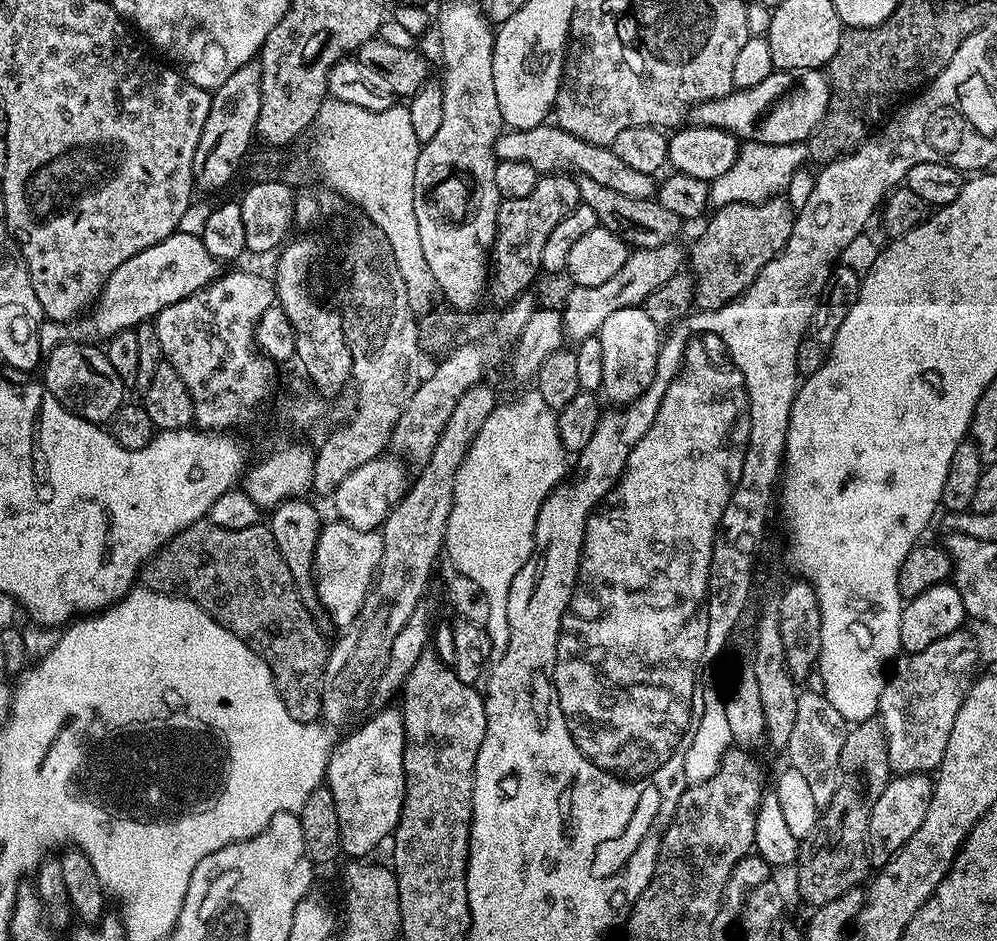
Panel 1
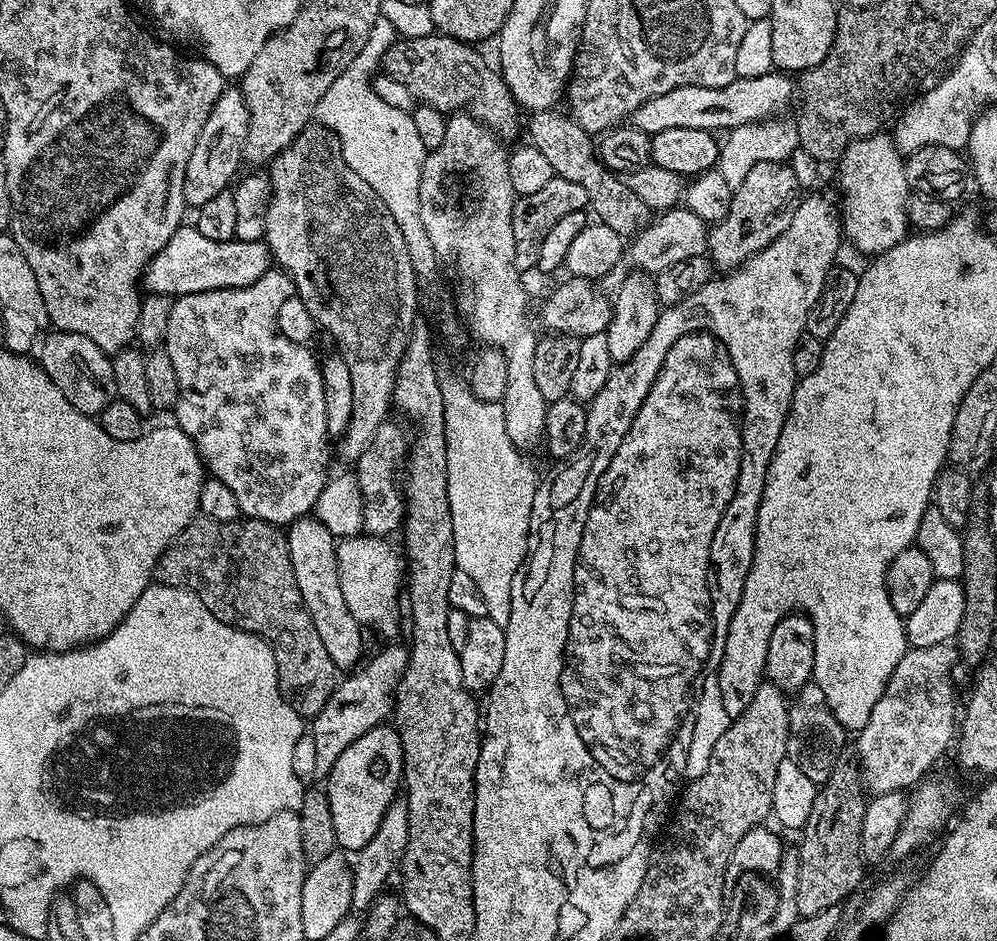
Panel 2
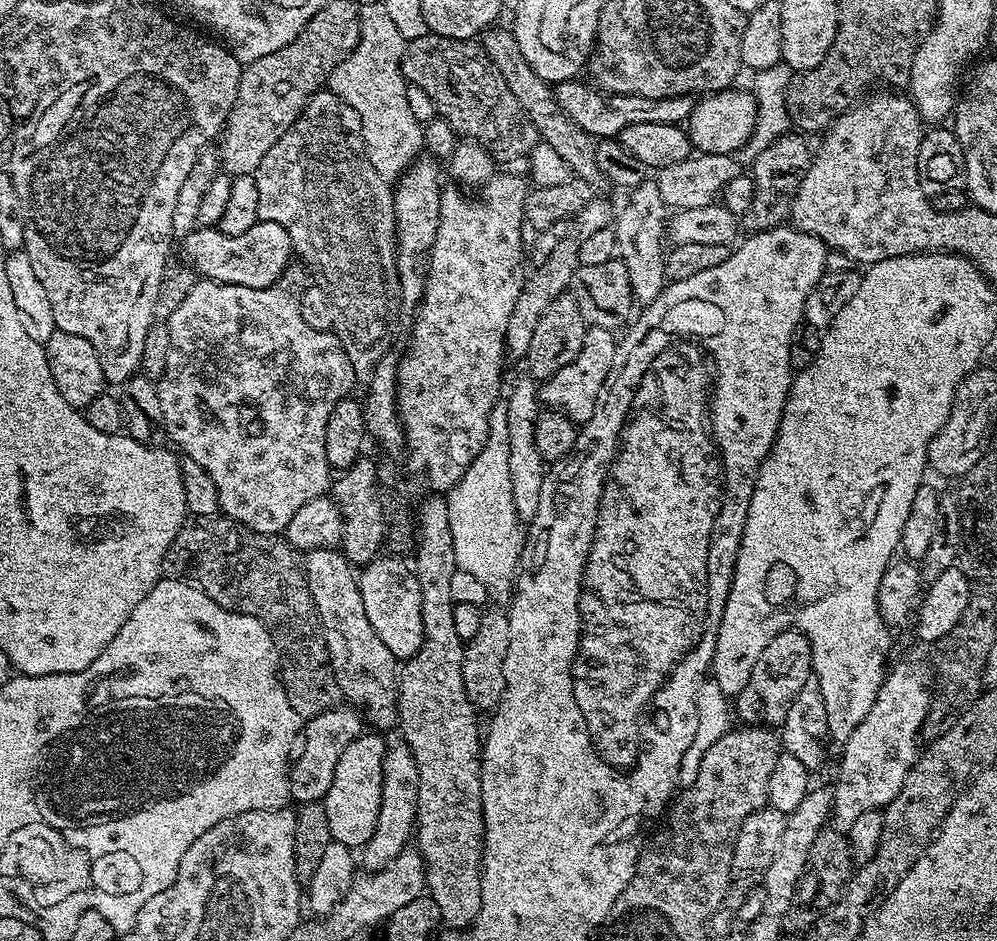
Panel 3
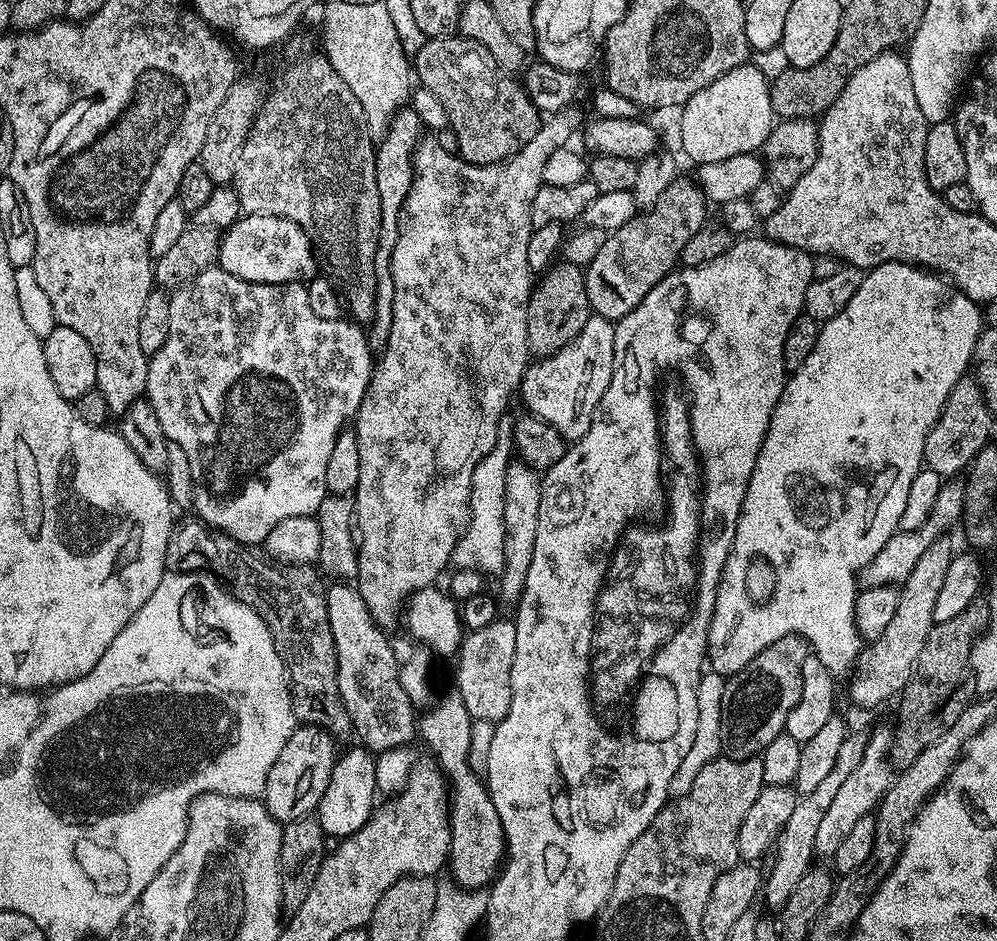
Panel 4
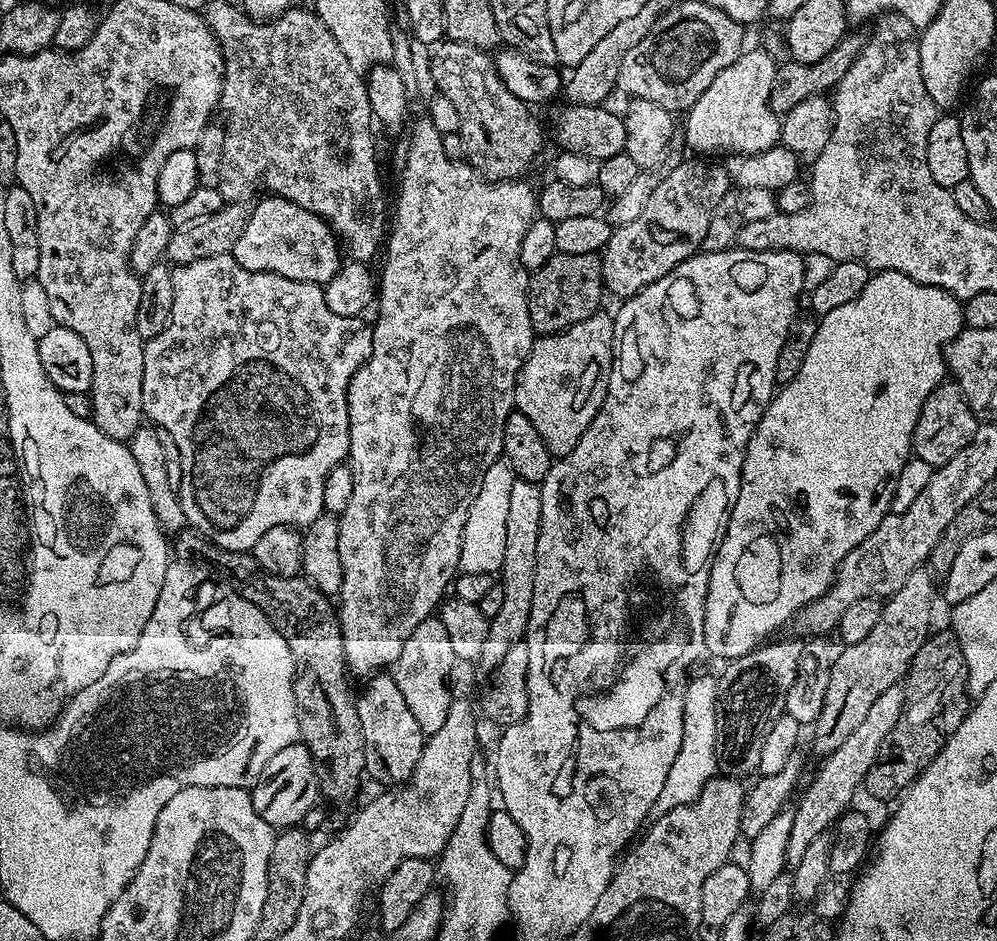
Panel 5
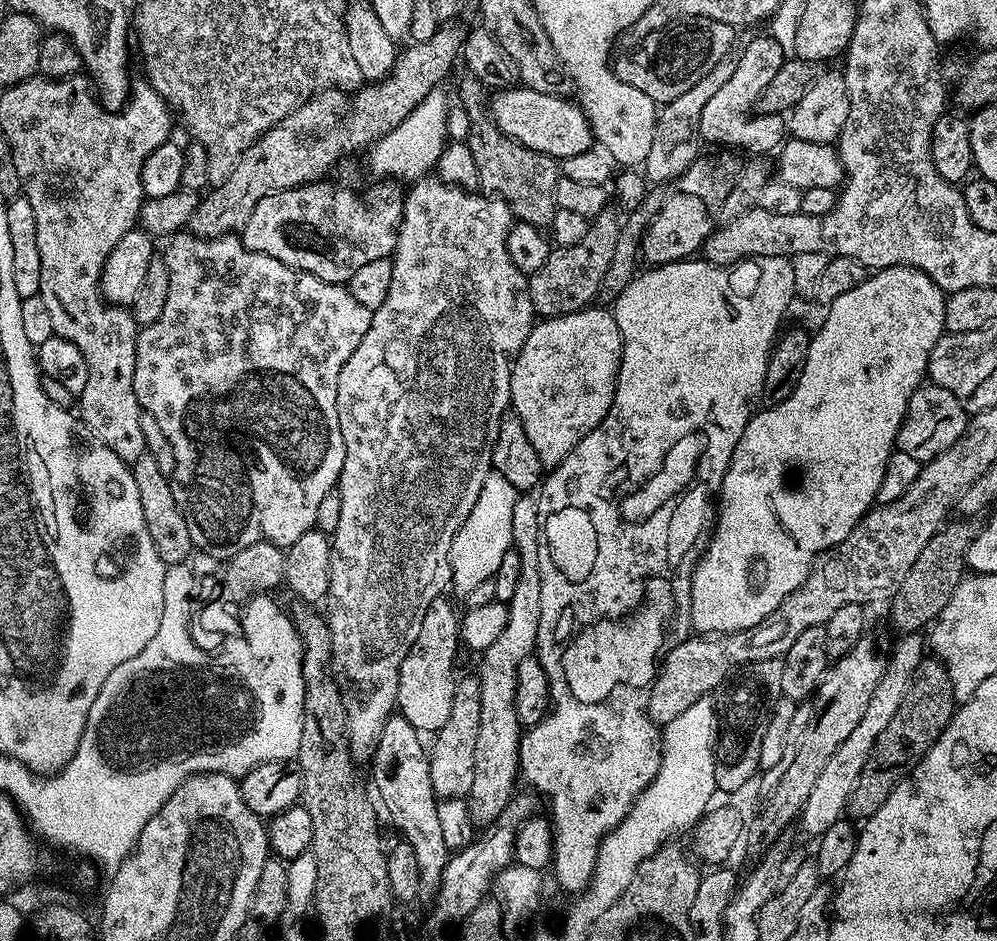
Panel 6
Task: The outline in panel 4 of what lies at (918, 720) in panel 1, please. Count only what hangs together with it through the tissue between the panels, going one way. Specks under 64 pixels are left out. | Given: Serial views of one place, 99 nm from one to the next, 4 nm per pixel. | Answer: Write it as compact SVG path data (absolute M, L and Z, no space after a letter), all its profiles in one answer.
M880 728L871 737L867 737L862 760L858 762L850 778L842 782L838 795L830 801L830 807L826 809L826 815L814 837L814 850L817 857L831 858L838 850L838 846L848 837L850 829L858 822L858 818L870 816L875 813L880 799L886 794L886 790L894 779L894 769L888 759L888 751L892 745L892 732L889 729Z

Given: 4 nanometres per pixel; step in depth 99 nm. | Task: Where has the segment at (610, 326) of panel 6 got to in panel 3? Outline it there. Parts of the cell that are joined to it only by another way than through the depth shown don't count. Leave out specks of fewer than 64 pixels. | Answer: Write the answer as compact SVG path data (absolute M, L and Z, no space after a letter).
M589 327L584 334L582 350L570 366L562 366L558 374L543 381L539 385L541 405L549 409L566 414L577 426L583 426L594 414L594 402L598 402L598 390L602 390L602 382L606 382L606 374L610 374L610 366L614 366L616 349L618 347L617 337L605 328Z

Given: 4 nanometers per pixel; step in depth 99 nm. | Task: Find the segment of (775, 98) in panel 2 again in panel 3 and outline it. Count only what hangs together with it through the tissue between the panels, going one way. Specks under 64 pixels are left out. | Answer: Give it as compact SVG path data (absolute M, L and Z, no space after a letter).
M579 79L563 80L561 84L555 85L554 95L560 109L582 129L593 138L616 138L619 137L626 126L638 126L642 122L654 122L662 124L683 125L687 121L688 115L692 113L694 103L692 96L671 96L670 98L642 98L641 96L612 96L609 98L605 93L595 90L587 83L580 84Z

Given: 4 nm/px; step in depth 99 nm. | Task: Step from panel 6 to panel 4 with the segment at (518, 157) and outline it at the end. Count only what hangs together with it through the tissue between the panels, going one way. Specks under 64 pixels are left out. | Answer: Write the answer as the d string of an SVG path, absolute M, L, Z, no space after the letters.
M453 34L450 36L433 36L428 38L425 45L414 55L414 76L418 81L419 87L428 88L431 94L442 102L443 109L446 110L448 119L447 127L458 134L458 146L460 147L459 156L471 164L500 164L503 160L508 160L534 134L538 134L542 113L540 109L532 104L532 97L524 91L519 83L516 84L511 75L501 70L498 62L482 46L466 37Z

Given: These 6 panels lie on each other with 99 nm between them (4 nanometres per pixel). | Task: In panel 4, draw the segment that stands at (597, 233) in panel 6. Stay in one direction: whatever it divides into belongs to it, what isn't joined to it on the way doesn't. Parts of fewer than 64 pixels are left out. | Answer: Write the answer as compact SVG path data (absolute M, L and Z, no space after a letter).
M556 262L543 273L532 289L528 300L526 334L528 350L533 357L553 356L562 346L566 346L586 326L588 317L593 315L592 307L586 296L584 268L579 264Z

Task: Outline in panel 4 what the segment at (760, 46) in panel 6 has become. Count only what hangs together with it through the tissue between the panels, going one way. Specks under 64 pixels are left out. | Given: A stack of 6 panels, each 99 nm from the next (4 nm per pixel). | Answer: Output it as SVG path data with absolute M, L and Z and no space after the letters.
M745 62L719 76L710 86L698 90L694 98L690 98L679 109L680 115L680 148L693 160L696 166L710 162L725 161L726 158L737 157L738 154L754 154L763 149L772 132L775 115L772 111L769 90L769 79L752 62Z

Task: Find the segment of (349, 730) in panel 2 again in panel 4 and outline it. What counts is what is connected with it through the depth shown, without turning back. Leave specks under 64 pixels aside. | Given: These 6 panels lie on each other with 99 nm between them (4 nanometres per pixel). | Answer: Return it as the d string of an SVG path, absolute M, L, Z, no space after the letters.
M301 723L292 731L290 738L286 738L286 746L282 746L278 762L270 766L270 774L266 778L266 786L262 793L264 807L281 825L294 822L294 818L315 813L322 794L326 794L332 768L338 759L336 744L334 737L316 724Z

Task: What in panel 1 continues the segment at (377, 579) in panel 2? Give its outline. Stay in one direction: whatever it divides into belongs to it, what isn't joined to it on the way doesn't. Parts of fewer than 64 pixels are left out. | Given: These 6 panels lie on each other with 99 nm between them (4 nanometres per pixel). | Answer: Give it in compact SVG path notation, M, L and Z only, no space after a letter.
M325 523L320 529L312 571L316 600L324 603L329 618L337 624L337 629L343 630L351 626L354 618L358 618L373 586L376 573L380 570L384 537L379 531L354 530L354 526L349 524L335 523Z

